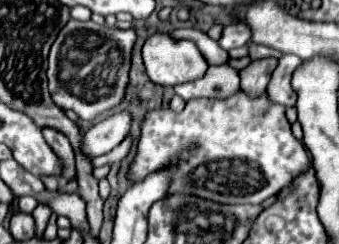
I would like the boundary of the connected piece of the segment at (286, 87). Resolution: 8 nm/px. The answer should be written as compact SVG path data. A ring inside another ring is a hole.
M282 56L272 78L270 78L270 84L268 84L268 96L270 96L270 102L274 104L282 104L282 106L294 106L294 102L297 101L297 94L292 90L292 74L296 68L302 66L302 60L300 58L294 58L294 56Z

